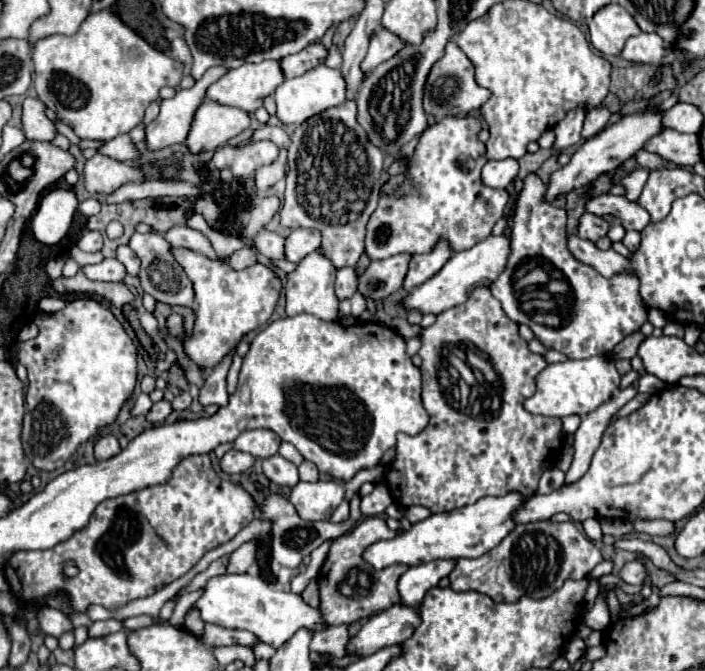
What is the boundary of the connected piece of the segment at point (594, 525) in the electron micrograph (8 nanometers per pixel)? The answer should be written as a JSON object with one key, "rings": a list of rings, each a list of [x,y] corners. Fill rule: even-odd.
{"rings":[[[595,518],[585,520],[585,522],[583,522],[583,530],[585,530],[585,534],[587,534],[591,540],[601,540],[601,538],[603,538],[601,526],[599,526],[599,522],[597,522]]]}

